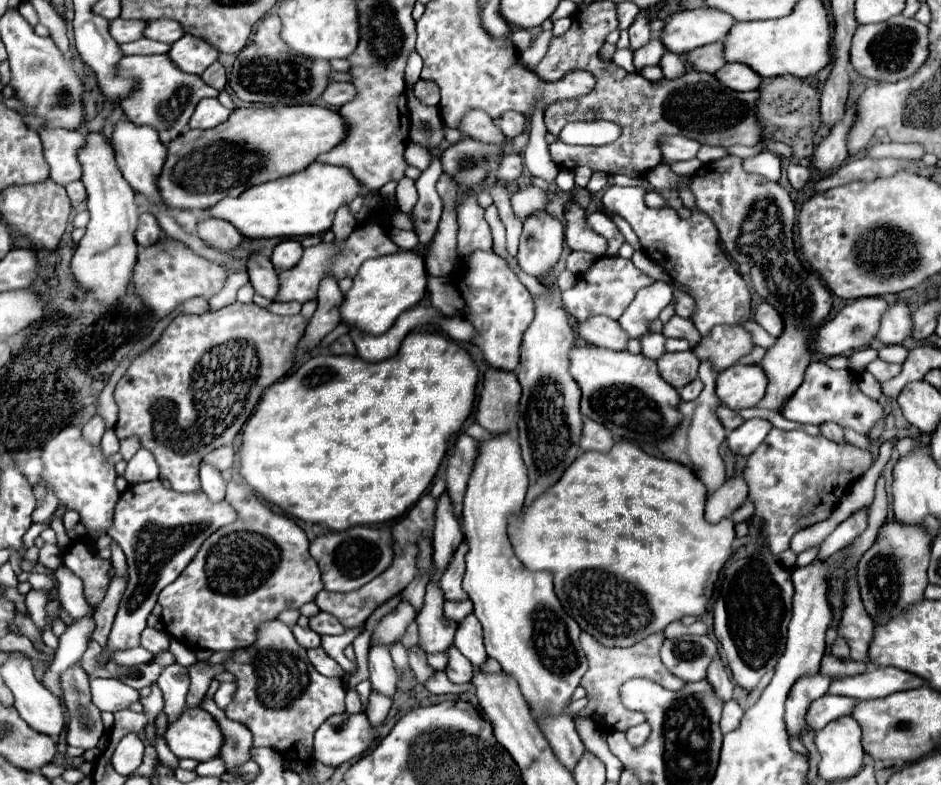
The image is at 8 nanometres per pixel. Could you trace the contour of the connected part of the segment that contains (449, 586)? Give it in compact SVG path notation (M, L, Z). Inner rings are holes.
M460 544L452 556L450 566L444 570L440 578L440 588L448 600L468 600L468 594L462 590L462 576L464 576L464 558L468 552L468 544Z

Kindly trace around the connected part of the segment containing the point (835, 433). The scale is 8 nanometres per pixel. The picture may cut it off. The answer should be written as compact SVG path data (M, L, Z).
M824 424L820 430L822 430L822 434L826 438L832 438L832 442L836 442L836 444L848 444L848 440L844 438L844 432L842 432L840 426L836 426L836 424Z

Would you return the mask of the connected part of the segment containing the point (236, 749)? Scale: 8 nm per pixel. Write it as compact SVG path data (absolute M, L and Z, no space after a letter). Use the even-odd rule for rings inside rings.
M202 698L200 708L210 712L214 718L218 718L218 726L222 726L222 734L226 734L226 746L222 746L222 760L228 768L240 766L248 760L248 750L252 746L252 734L244 724L232 722L226 718L226 714L214 704L212 698Z

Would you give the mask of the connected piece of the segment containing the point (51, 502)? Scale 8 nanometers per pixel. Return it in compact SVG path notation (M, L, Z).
M46 486L46 498L44 498L46 502L42 504L42 506L38 506L36 508L36 512L32 514L32 520L36 522L36 524L42 524L42 522L46 522L52 514L54 514L54 510L58 508L58 500L56 500L56 496L54 496L54 492Z

